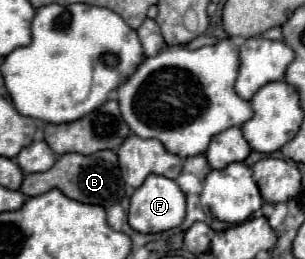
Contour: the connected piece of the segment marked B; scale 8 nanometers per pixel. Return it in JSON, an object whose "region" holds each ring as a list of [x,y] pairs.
{"region":[[[113,150],[95,152],[89,156],[63,154],[55,162],[53,168],[49,168],[47,172],[39,172],[39,174],[27,174],[21,184],[21,192],[25,196],[39,196],[53,188],[59,188],[65,196],[69,196],[77,202],[83,202],[83,204],[99,204],[103,208],[109,208],[109,206],[121,202],[121,198],[125,196],[125,182],[121,178],[117,154]]]}

